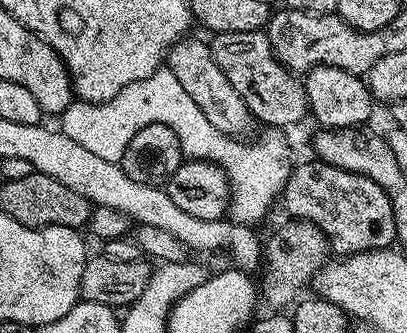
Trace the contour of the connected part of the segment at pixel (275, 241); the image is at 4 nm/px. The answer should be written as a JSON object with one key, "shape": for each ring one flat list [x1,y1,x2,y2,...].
{"shape":[[295,218,292,220,285,220,285,223,270,236,269,242,264,243,263,246,263,271,265,275,262,276,261,282,259,278,259,298,262,303,265,302,270,306,270,311,281,312,284,306,292,307,294,303,302,297,304,286,308,287,313,281,314,275,317,271,325,265,327,259,330,257,331,251,329,248,329,241,327,236,323,236,323,232,315,224,303,221,302,218]]}

